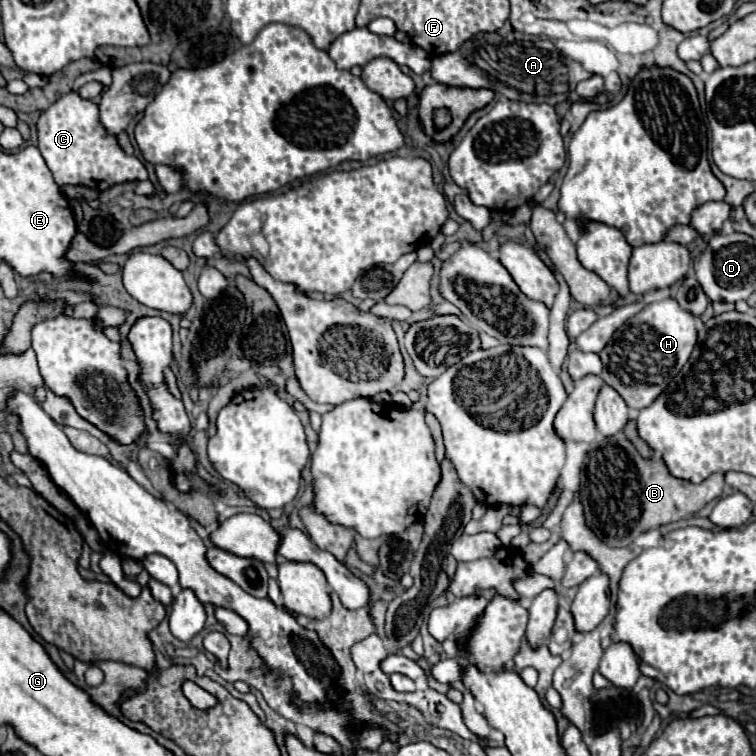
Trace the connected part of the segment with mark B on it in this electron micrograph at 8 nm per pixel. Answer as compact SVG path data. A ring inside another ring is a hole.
M622 433L604 439L602 447L594 453L594 459L584 465L580 495L588 525L610 547L626 547L634 543L640 533L686 519L688 515L700 511L706 503L722 495L722 473L714 473L698 485L682 481L670 475L664 461L644 459Z

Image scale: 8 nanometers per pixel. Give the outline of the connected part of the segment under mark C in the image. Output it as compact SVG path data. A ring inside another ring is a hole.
M76 91L62 95L54 105L50 105L36 121L38 149L50 167L54 181L62 185L84 185L96 191L106 191L112 185L126 181L144 181L148 177L146 165L134 157L126 155L118 145L118 139L106 129L102 129L98 117L98 105L90 99L82 99Z

